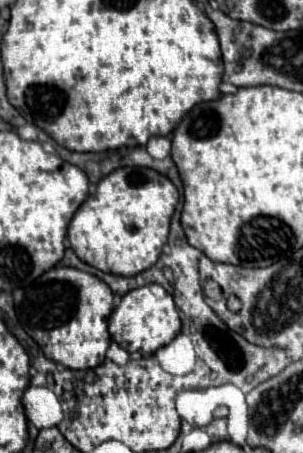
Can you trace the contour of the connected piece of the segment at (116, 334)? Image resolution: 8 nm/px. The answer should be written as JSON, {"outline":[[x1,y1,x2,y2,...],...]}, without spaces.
{"outline":[[147,283,143,287,131,289,121,297,121,303,113,309,109,317,109,333,111,339,117,341,127,353,153,355,157,349,171,343,181,331,181,319,173,297,157,283]]}

